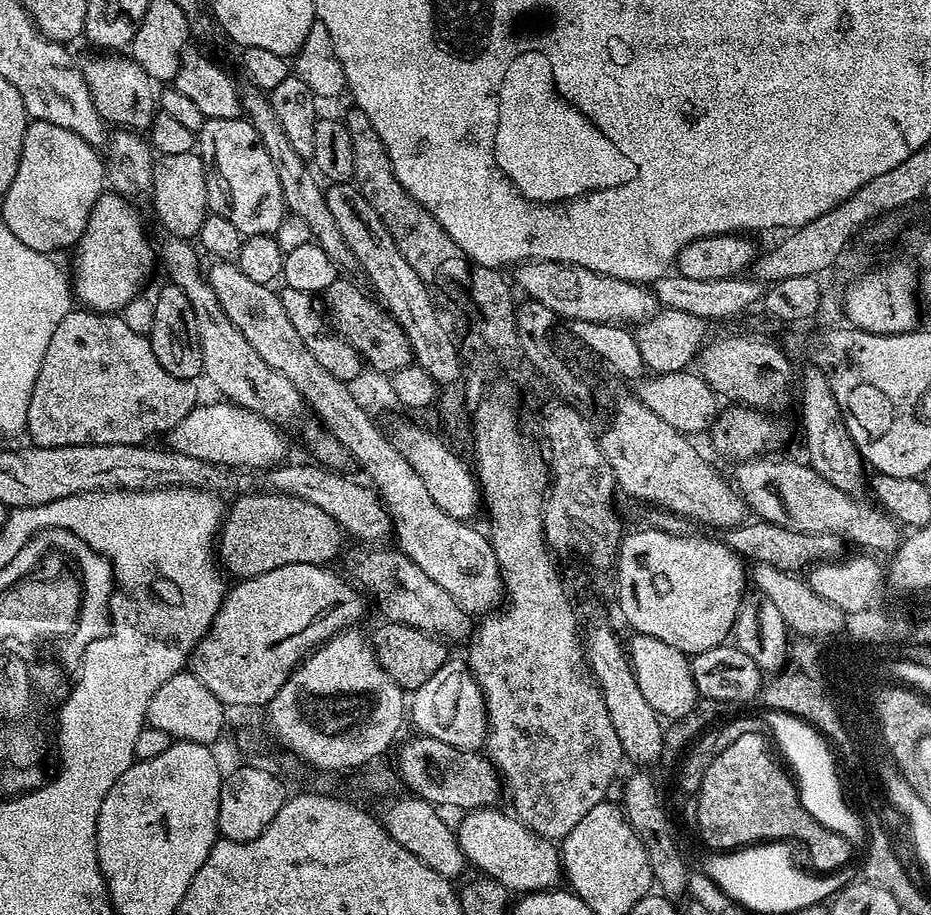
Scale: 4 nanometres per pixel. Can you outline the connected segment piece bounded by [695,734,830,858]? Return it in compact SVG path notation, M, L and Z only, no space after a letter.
M745 734L746 744L730 742L714 762L710 762L710 770L700 783L700 791L696 800L696 824L700 827L700 836L712 850L735 850L755 840L798 840L806 842L814 858L822 858L822 842L830 844L830 836L820 836L820 827L814 827L807 821L807 815L800 804L796 804L796 792L792 792L792 784L780 776L780 768L768 760L768 752L764 752L764 744L756 740L756 736Z

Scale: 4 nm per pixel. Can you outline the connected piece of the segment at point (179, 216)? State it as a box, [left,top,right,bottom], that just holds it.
[151,151,209,238]

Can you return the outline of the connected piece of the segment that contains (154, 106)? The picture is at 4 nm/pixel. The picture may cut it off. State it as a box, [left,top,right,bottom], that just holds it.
[79,54,158,134]

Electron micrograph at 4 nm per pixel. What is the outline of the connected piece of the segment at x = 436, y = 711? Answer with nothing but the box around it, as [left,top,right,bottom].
[410,658,488,752]

